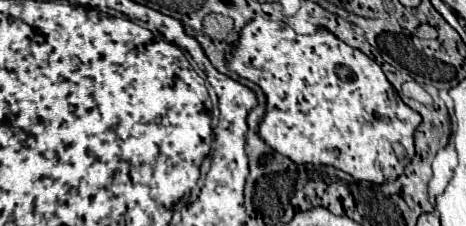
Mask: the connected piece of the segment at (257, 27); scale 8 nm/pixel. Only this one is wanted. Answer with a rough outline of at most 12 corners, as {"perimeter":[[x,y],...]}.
{"perimeter":[[254,18],[228,68],[296,164],[388,184],[420,114],[326,30]]}

